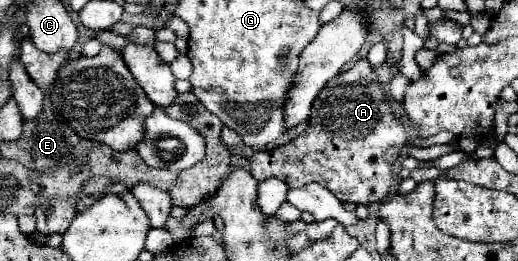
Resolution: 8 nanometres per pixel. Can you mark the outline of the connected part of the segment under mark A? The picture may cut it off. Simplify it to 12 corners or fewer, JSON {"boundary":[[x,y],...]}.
{"boundary":[[363,58],[251,174],[383,202],[407,132]]}

